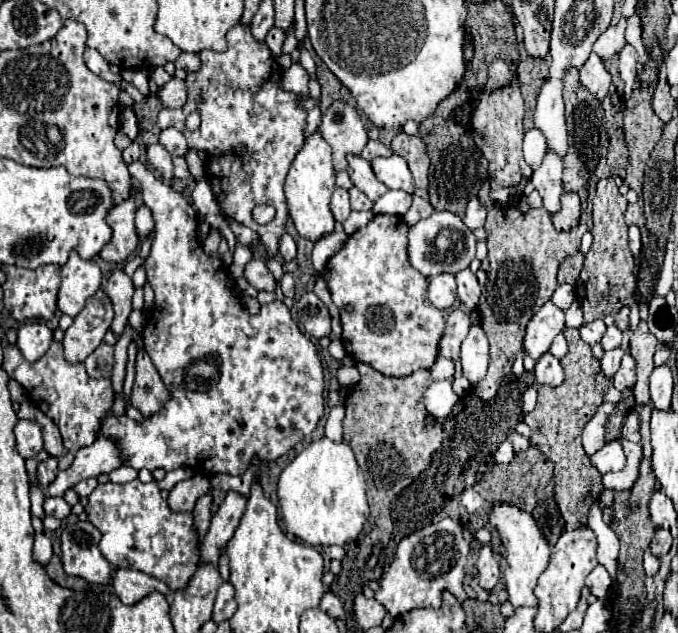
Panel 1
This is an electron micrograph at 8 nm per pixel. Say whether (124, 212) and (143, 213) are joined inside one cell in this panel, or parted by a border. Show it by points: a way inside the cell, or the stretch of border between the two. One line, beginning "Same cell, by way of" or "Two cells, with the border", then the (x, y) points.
Two cells, with the border (137, 209), (135, 213), (135, 225), (137, 228), (137, 233), (140, 242)

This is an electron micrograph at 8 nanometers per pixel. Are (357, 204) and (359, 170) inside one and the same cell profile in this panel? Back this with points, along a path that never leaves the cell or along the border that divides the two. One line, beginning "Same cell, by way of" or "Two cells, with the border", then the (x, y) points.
Two cells, with the border (353, 185), (356, 188), (358, 188), (360, 192), (363, 192), (370, 200), (372, 200), (373, 203)

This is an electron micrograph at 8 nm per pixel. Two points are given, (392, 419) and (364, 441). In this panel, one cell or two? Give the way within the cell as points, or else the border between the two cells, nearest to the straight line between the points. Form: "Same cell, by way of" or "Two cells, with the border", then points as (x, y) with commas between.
Same cell, by way of (378, 429)

